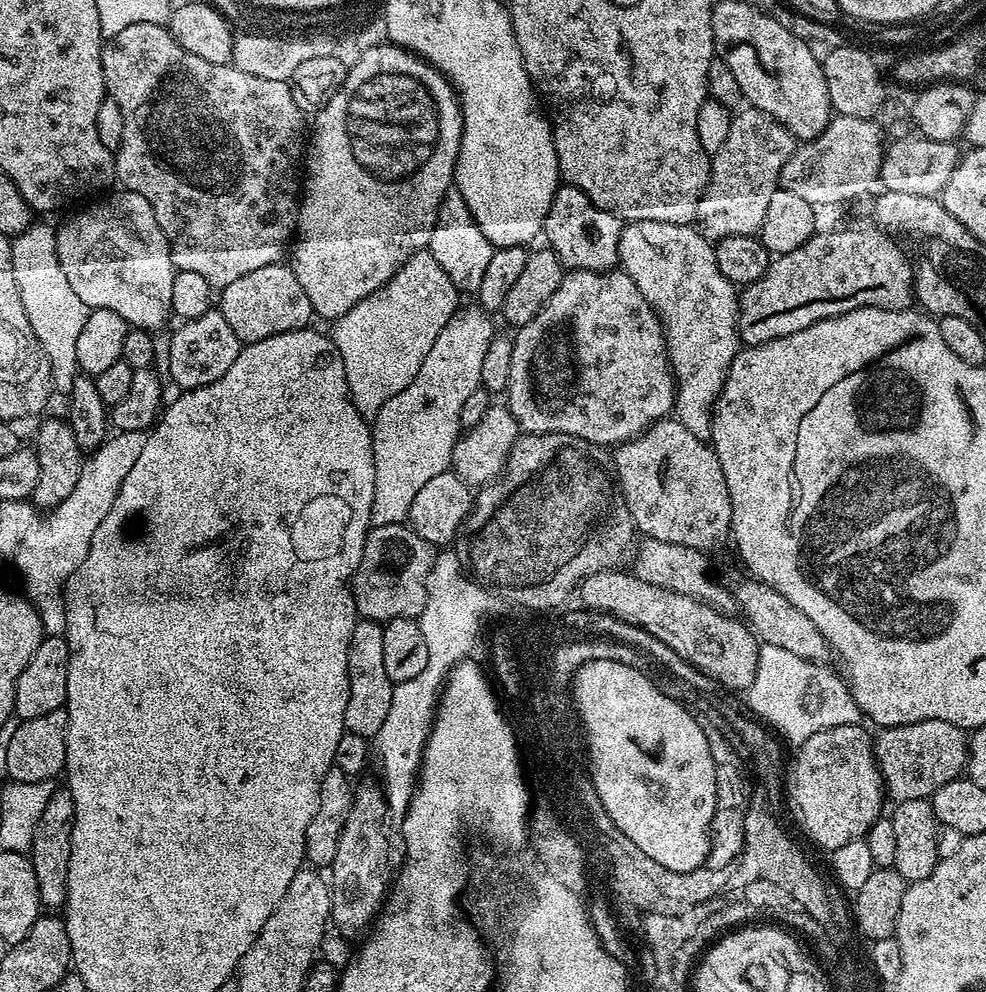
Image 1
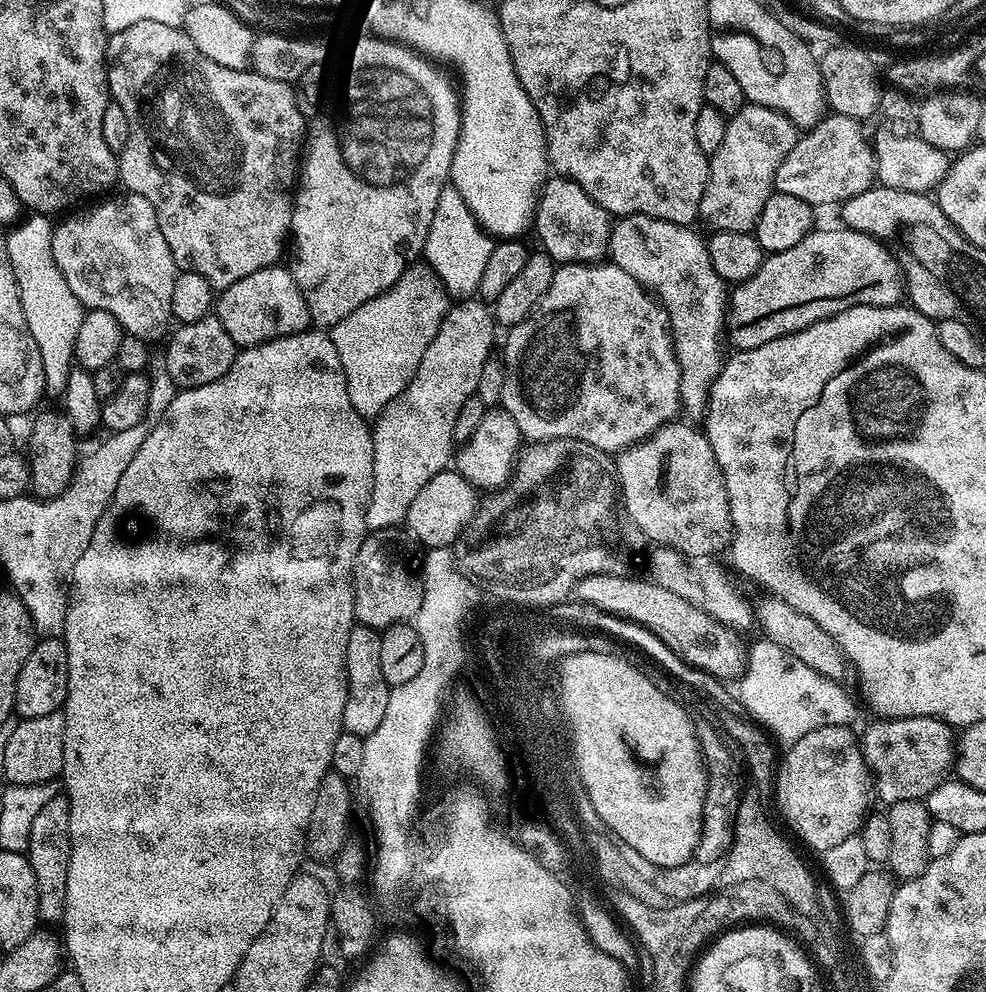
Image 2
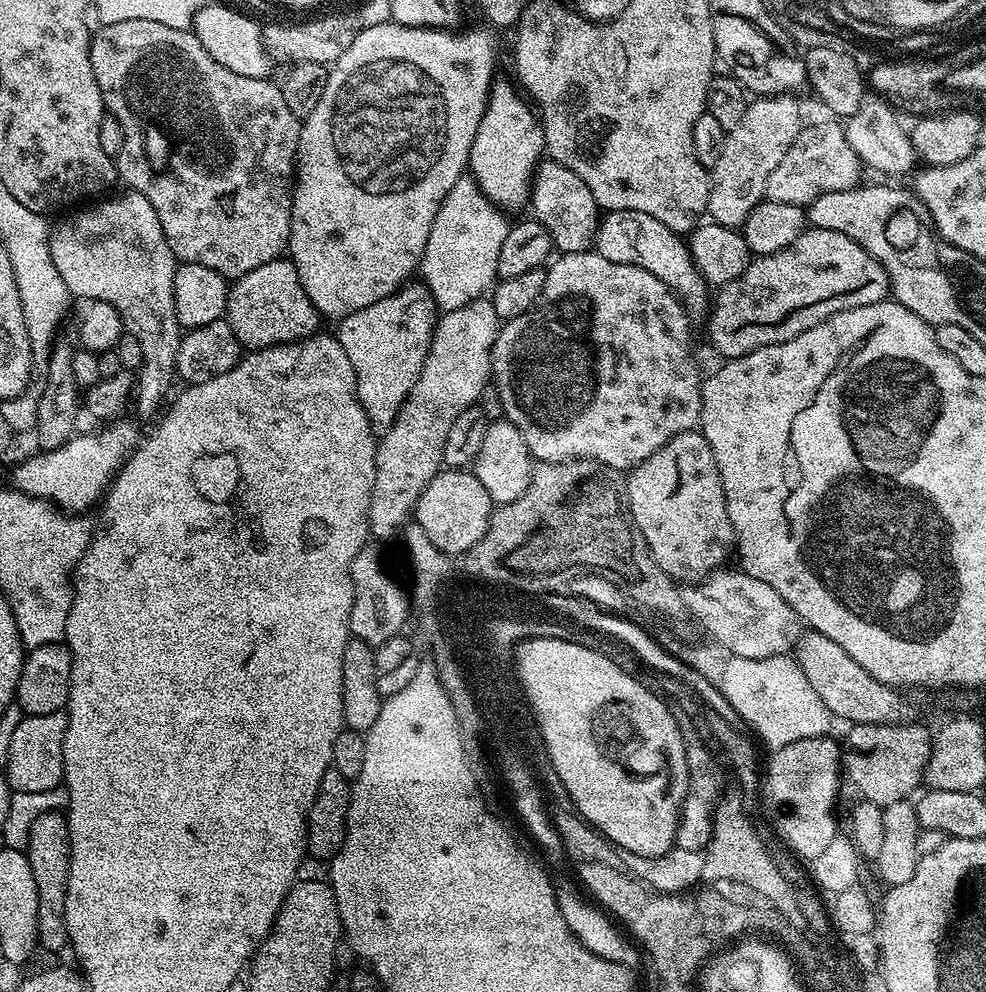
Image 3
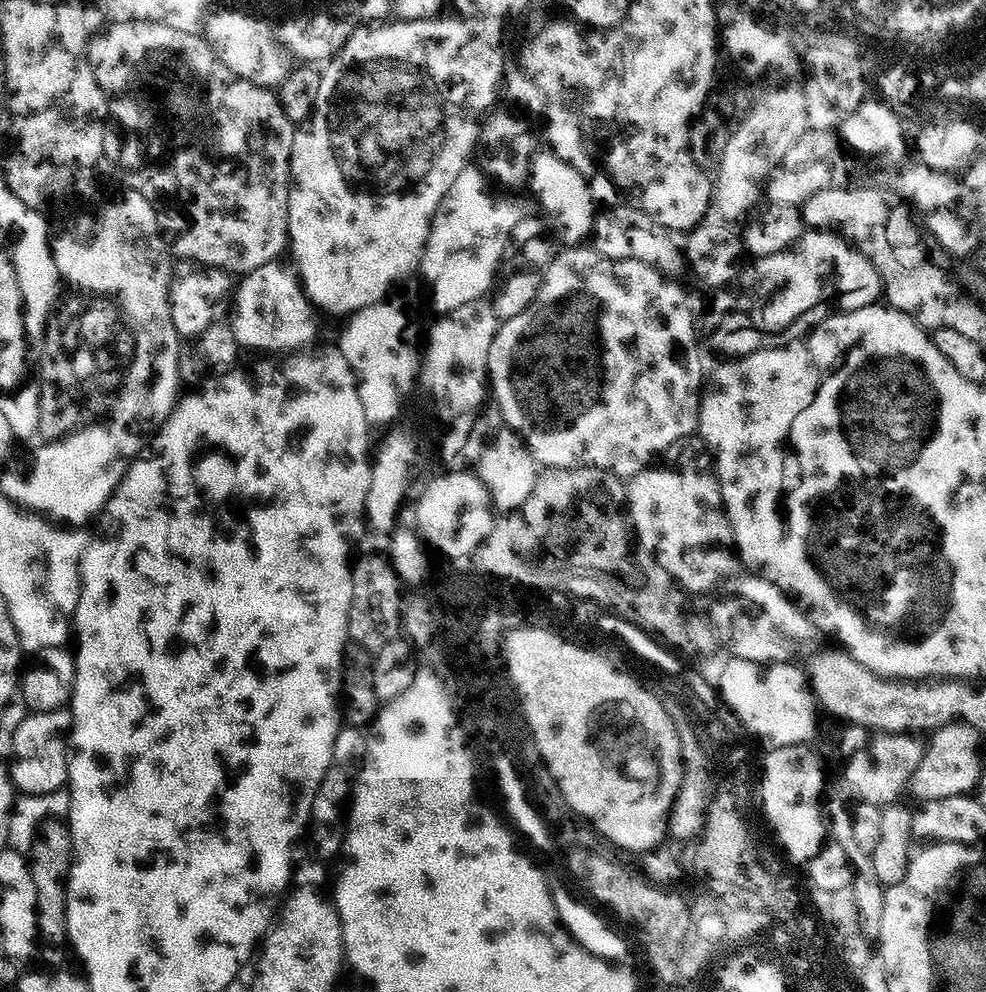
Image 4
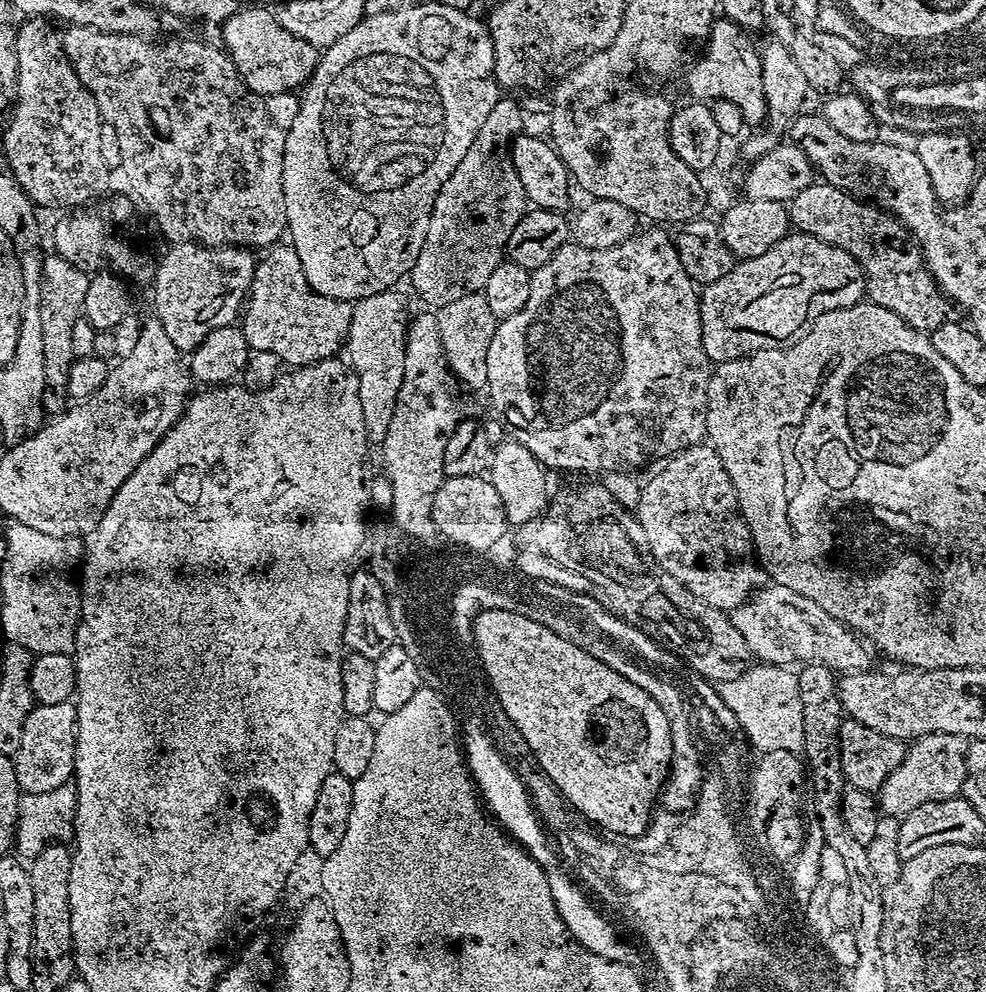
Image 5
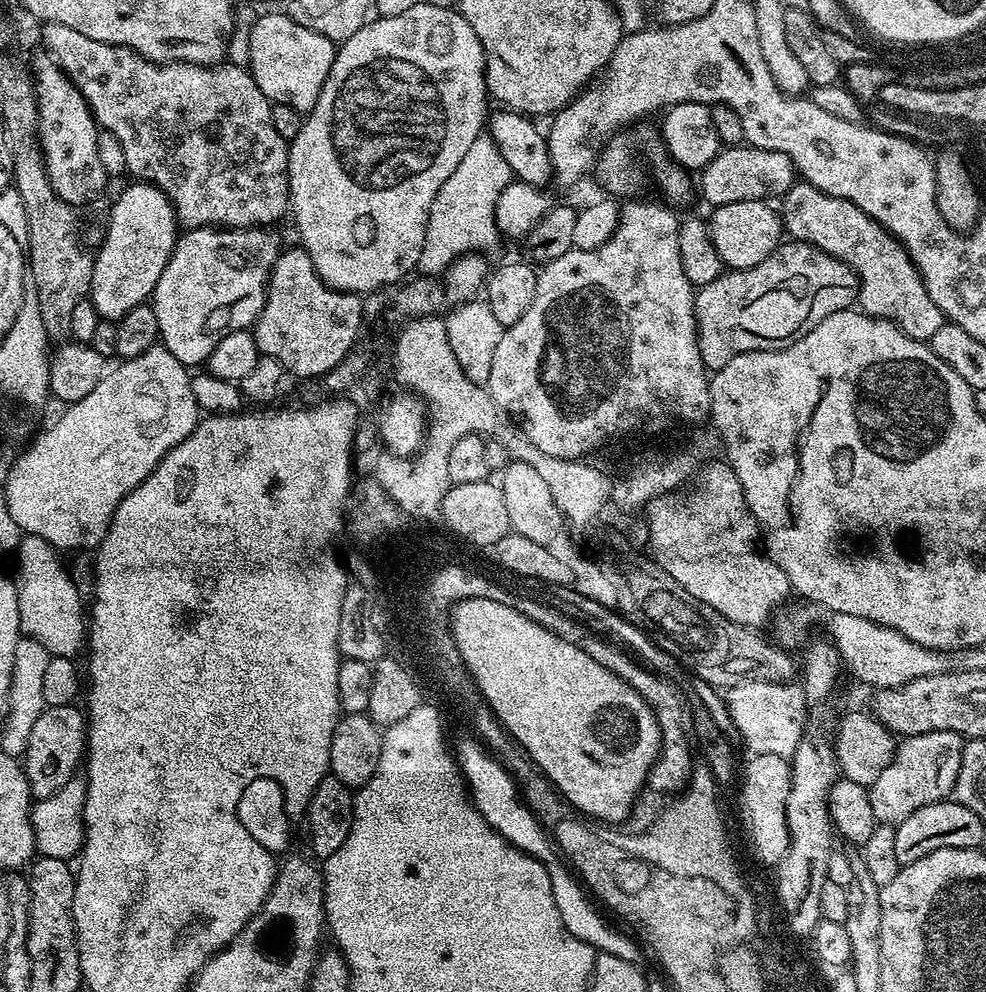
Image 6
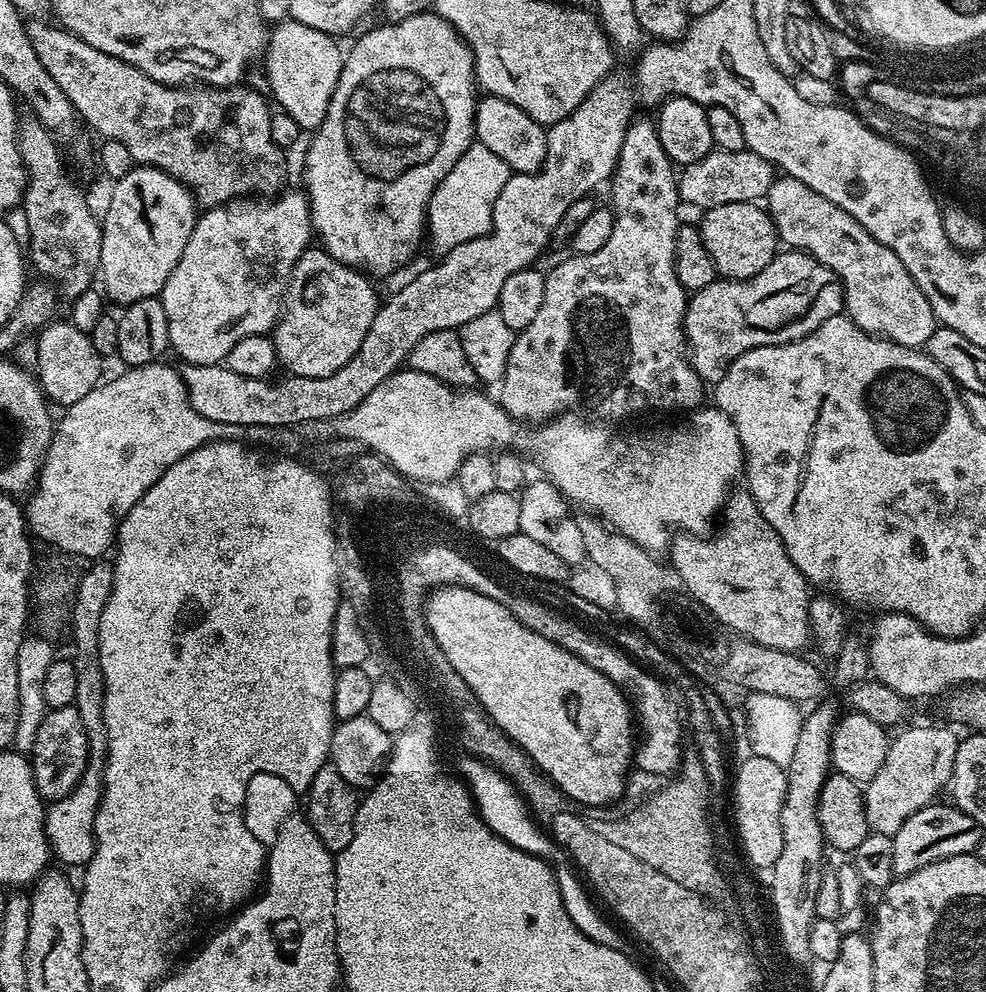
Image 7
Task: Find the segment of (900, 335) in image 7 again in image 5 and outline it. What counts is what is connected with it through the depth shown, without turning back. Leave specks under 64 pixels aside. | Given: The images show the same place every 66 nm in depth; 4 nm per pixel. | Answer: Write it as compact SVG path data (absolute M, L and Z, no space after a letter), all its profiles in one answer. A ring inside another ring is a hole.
M827 182L806 186L787 205L788 219L795 231L846 250L863 266L866 296L871 303L894 310L898 318L925 334L938 330L953 315L954 305L937 286L919 244L892 213Z

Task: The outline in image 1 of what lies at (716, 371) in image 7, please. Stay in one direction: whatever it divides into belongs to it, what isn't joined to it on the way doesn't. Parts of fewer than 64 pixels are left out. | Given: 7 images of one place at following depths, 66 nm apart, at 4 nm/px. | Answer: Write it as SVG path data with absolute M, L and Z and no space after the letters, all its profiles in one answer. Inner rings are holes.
M867 226L868 228L848 228L845 232L824 232L817 231L815 236L812 236L802 246L798 246L798 250L790 250L786 254L776 256L771 261L766 270L766 274L762 274L762 278L758 278L758 282L747 285L739 293L738 307L736 309L736 331L739 332L741 341L745 345L755 346L765 344L771 340L777 340L783 336L790 334L798 334L798 330L806 330L806 326L814 326L814 322L825 320L831 316L838 314L846 314L850 310L858 310L859 308L881 308L882 310L898 310L903 312L911 309L914 304L914 264L908 256L895 244L893 237L883 230L877 230L875 227Z

